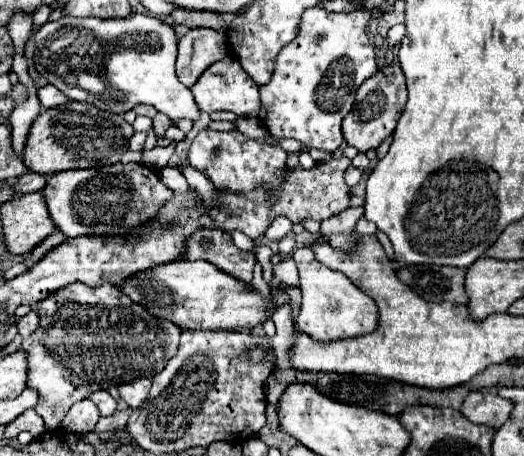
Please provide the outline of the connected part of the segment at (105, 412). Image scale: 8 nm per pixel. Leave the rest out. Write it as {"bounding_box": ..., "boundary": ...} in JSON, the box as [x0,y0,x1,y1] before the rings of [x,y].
{"bounding_box":[91,390,117,416],"boundary":[[[99,390],[99,392],[95,392],[95,394],[91,396],[91,400],[93,400],[95,406],[99,408],[101,416],[111,416],[111,414],[115,412],[117,402],[115,402],[115,398],[113,398],[107,390]]]}

